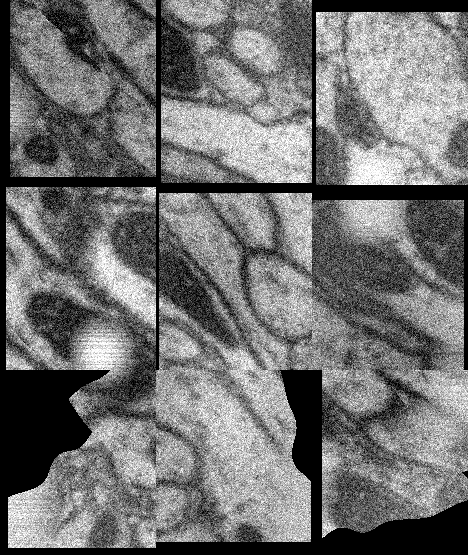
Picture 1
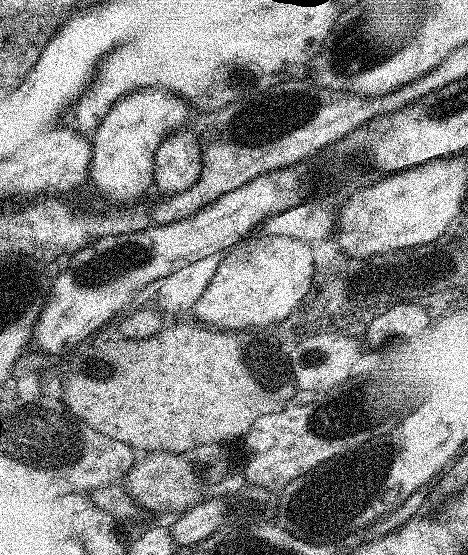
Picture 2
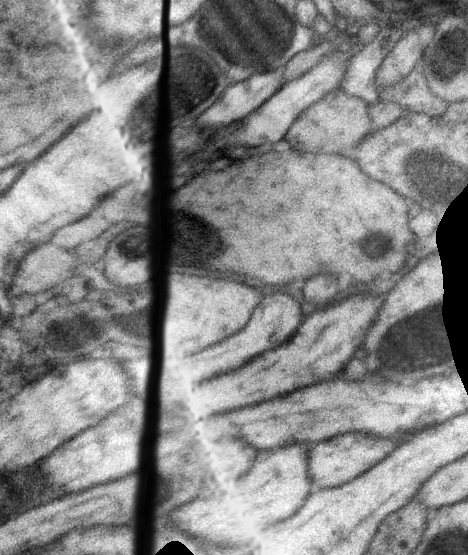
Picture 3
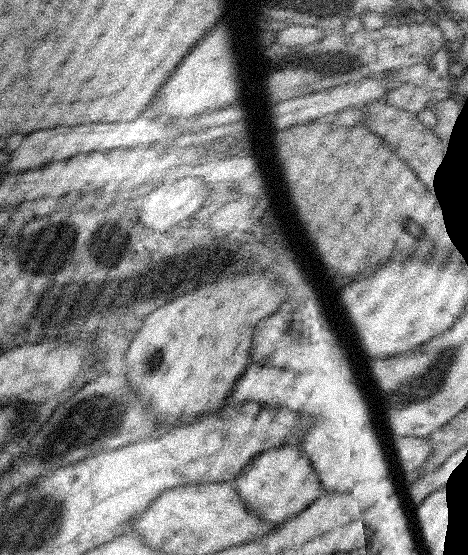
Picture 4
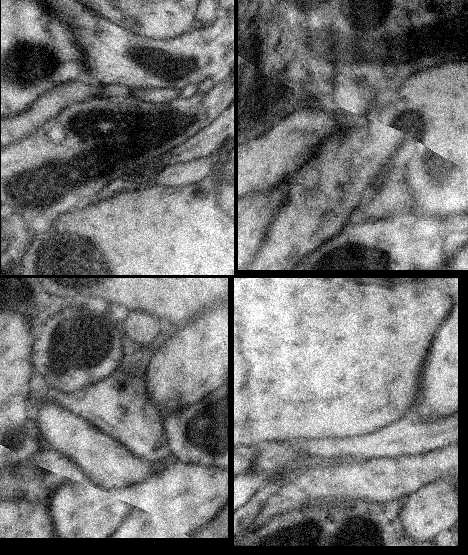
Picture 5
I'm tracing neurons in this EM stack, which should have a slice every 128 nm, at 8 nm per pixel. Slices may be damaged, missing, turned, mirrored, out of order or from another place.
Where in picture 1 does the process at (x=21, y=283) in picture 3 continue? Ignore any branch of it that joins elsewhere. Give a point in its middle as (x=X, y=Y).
(x=231, y=79)

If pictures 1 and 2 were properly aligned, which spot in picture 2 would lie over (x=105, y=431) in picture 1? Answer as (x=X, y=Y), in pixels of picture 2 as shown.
(x=22, y=345)

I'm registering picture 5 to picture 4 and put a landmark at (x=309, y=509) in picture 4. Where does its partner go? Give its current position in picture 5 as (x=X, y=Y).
(x=125, y=525)

